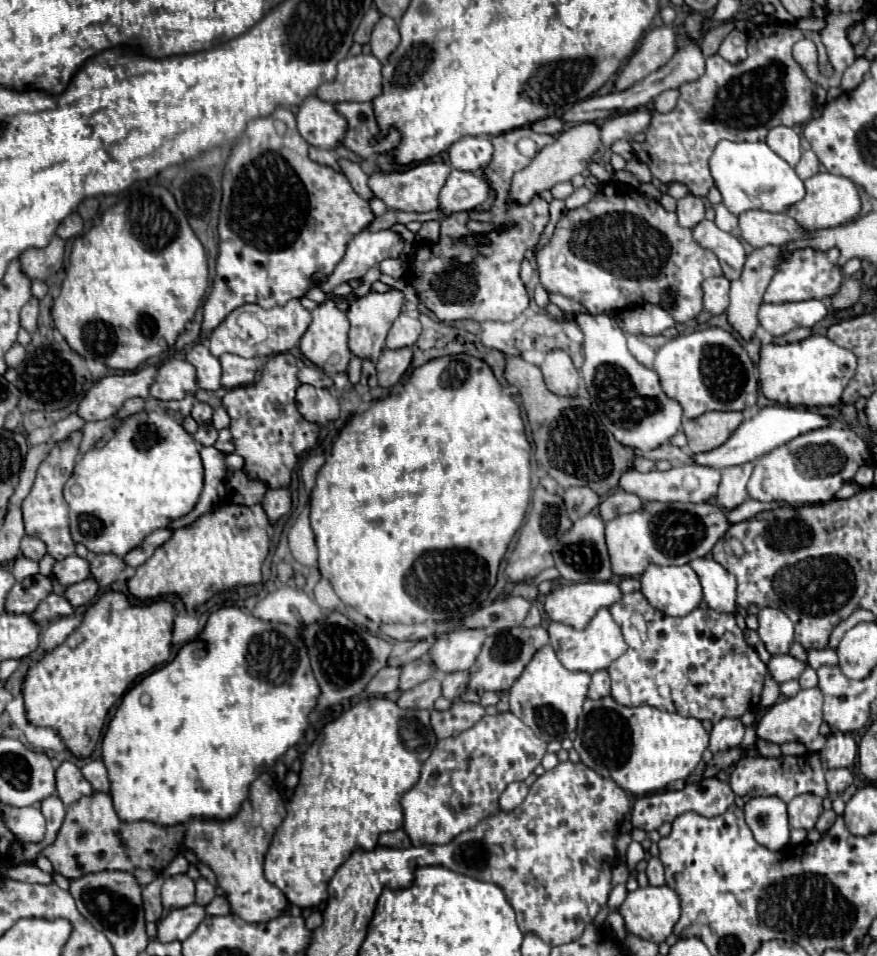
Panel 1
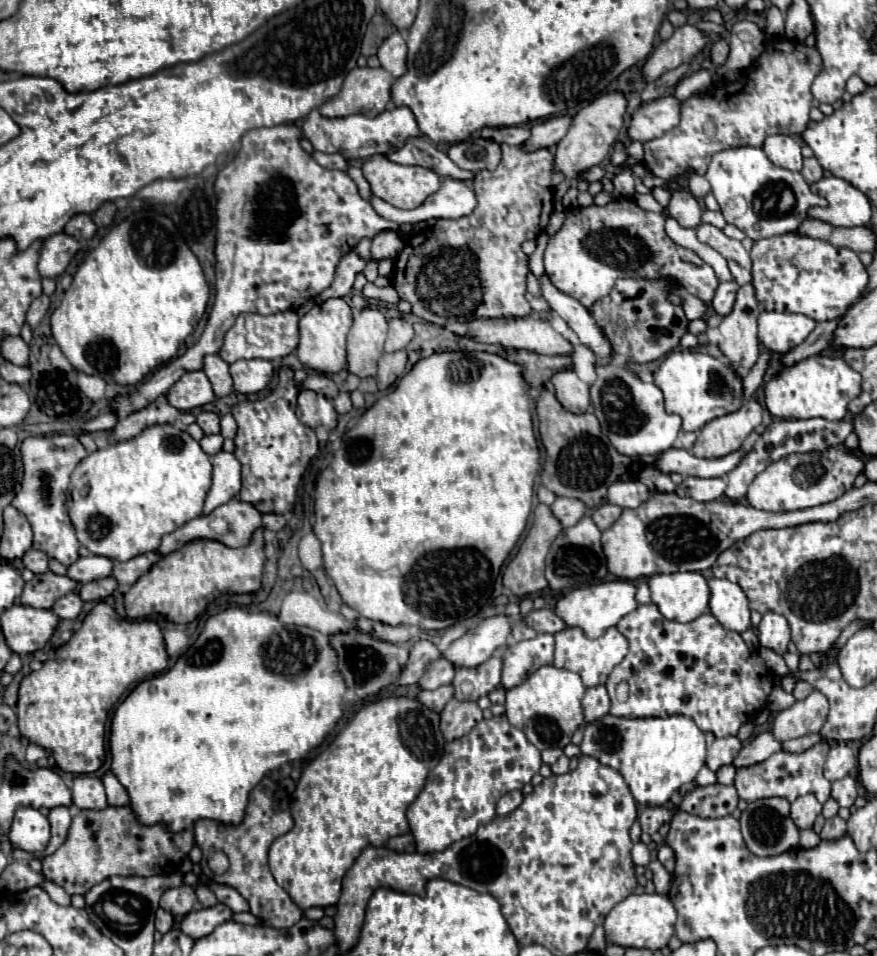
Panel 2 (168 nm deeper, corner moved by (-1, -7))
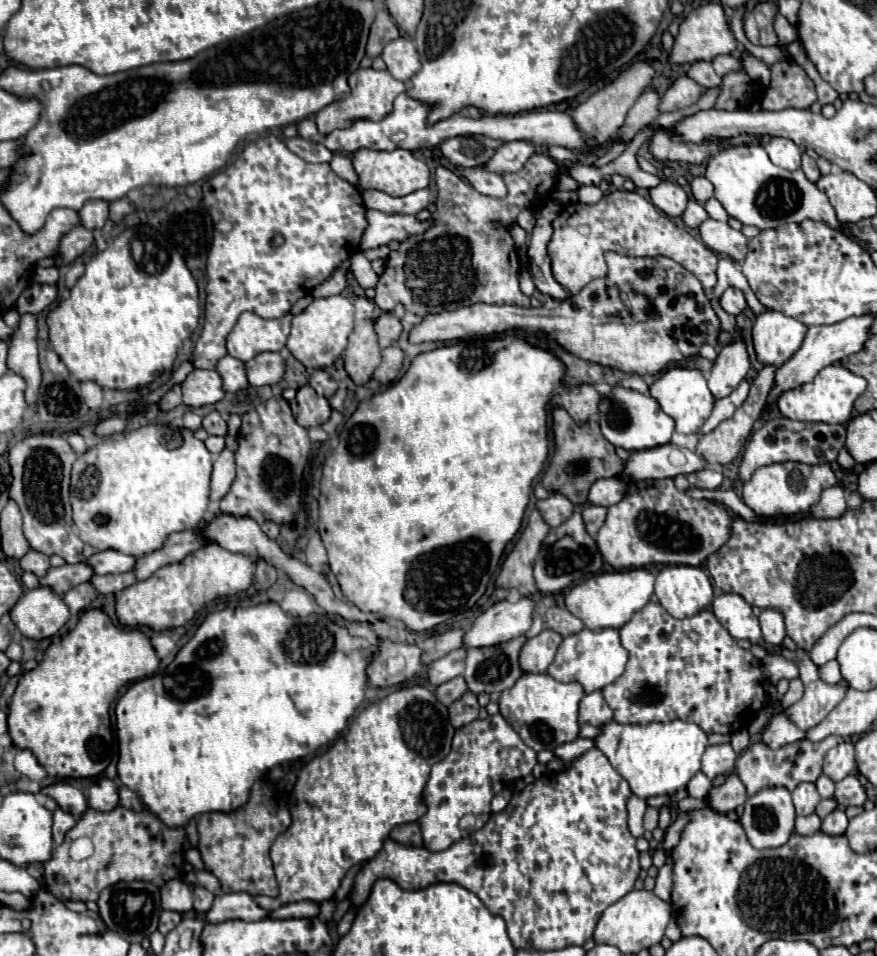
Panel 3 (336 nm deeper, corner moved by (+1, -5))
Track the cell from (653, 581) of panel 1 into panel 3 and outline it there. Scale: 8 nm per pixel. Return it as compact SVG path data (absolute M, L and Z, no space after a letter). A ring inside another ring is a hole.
M664 566L656 578L656 596L674 618L688 618L714 600L712 582L698 566Z

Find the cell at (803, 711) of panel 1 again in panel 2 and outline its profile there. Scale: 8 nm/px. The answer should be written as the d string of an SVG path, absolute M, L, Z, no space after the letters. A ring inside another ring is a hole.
M814 690L806 700L792 704L776 714L770 732L778 742L800 738L812 732L820 732L828 716L828 700L822 692Z

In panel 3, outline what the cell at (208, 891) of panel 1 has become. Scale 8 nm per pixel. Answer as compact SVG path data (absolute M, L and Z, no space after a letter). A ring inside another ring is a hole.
M194 886L192 896L194 896L194 910L206 914L210 910L212 902L214 902L214 894L208 892L208 890L204 890L202 886Z

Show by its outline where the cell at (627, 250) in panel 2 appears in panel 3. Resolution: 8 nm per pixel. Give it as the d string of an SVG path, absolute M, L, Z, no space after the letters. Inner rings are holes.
M614 190L598 204L568 204L552 226L554 234L548 242L552 272L570 294L578 294L588 282L606 274L606 250L624 256L668 256L690 270L704 288L716 284L716 254L636 192Z

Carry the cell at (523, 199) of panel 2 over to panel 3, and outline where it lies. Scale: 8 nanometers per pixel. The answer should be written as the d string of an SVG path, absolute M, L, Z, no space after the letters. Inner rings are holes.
M532 154L520 172L502 174L502 178L508 194L504 198L490 198L472 188L454 170L436 168L438 210L432 216L434 226L424 234L406 238L398 250L390 252L376 286L374 302L380 310L390 312L398 302L418 316L456 310L476 302L530 306L530 298L518 288L520 258L514 240L502 226L516 222L522 208L538 208L540 200L546 200L556 186L558 164L546 154Z

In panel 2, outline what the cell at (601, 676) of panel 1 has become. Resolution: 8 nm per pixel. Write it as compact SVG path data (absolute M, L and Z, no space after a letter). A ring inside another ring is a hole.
M606 686L588 688L582 698L582 708L584 708L584 722L592 722L606 716L610 710L610 698Z

